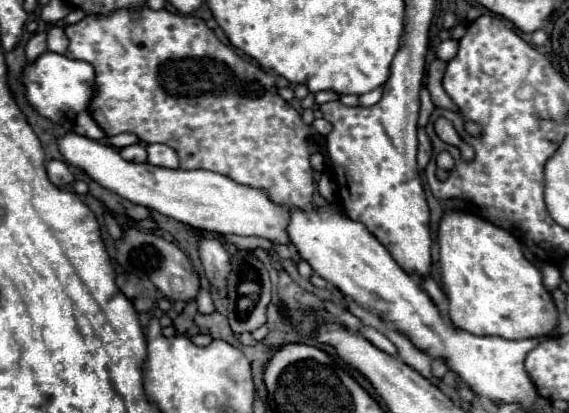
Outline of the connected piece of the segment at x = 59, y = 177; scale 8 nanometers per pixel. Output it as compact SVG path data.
M61 160L47 162L47 174L49 174L49 180L55 186L59 186L59 188L63 188L63 186L67 186L67 184L71 184L75 180L73 174L71 174L71 170L67 168L67 164L61 162Z

